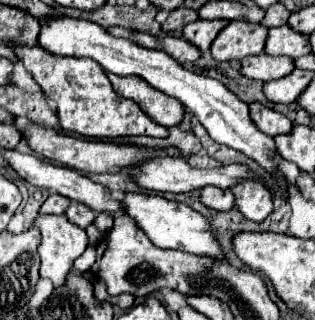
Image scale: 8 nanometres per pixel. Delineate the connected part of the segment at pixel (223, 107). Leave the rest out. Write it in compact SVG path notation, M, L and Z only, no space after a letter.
M56 16L56 18L44 20L44 24L46 24L46 28L38 36L38 44L42 48L46 48L48 52L58 54L58 56L92 58L106 72L112 72L112 74L120 74L120 76L136 74L136 76L142 76L156 90L164 92L164 94L168 94L172 98L178 98L200 120L200 124L208 130L212 140L216 140L220 144L226 144L226 146L230 146L234 150L244 152L246 156L254 158L276 180L282 178L280 170L272 162L274 140L270 136L264 136L252 124L252 120L248 116L248 104L238 100L222 82L186 70L184 66L180 66L166 52L148 50L148 48L142 48L142 46L130 42L128 38L112 36L108 30L104 30L102 26L92 24L88 20L74 20L74 18L66 18L66 16Z

